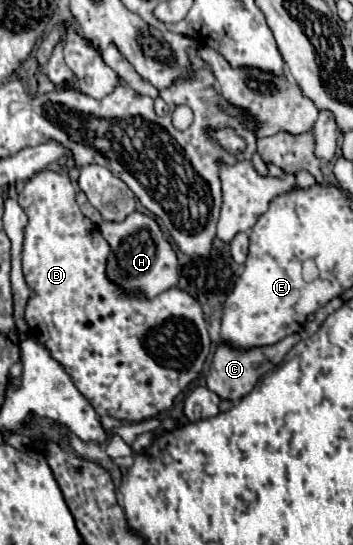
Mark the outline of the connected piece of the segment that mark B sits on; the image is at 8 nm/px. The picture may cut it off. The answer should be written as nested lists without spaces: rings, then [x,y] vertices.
[[[50,169],[36,173],[24,185],[24,189],[18,193],[18,203],[20,203],[20,207],[24,209],[24,213],[28,217],[28,223],[24,227],[24,243],[22,243],[22,271],[24,271],[24,279],[26,279],[28,287],[34,291],[34,295],[28,299],[28,305],[26,305],[26,323],[28,323],[30,333],[34,335],[34,339],[38,343],[42,343],[52,353],[52,357],[66,369],[72,383],[90,401],[90,405],[94,407],[94,411],[98,415],[110,415],[110,417],[122,421],[122,423],[138,423],[138,421],[146,421],[146,419],[158,415],[164,409],[170,409],[174,397],[180,391],[184,391],[190,381],[194,381],[198,377],[206,357],[210,355],[210,337],[208,337],[206,321],[204,321],[204,315],[202,315],[202,309],[200,309],[198,301],[192,295],[188,295],[186,291],[178,289],[178,287],[172,287],[172,289],[164,291],[162,295],[158,295],[154,299],[146,299],[138,291],[118,291],[118,287],[114,287],[114,283],[110,283],[110,279],[106,279],[106,259],[108,259],[108,253],[110,253],[110,245],[106,243],[106,239],[102,239],[102,233],[98,231],[98,225],[94,225],[78,209],[76,189],[70,183],[68,175],[60,175],[60,173],[50,171]]]

